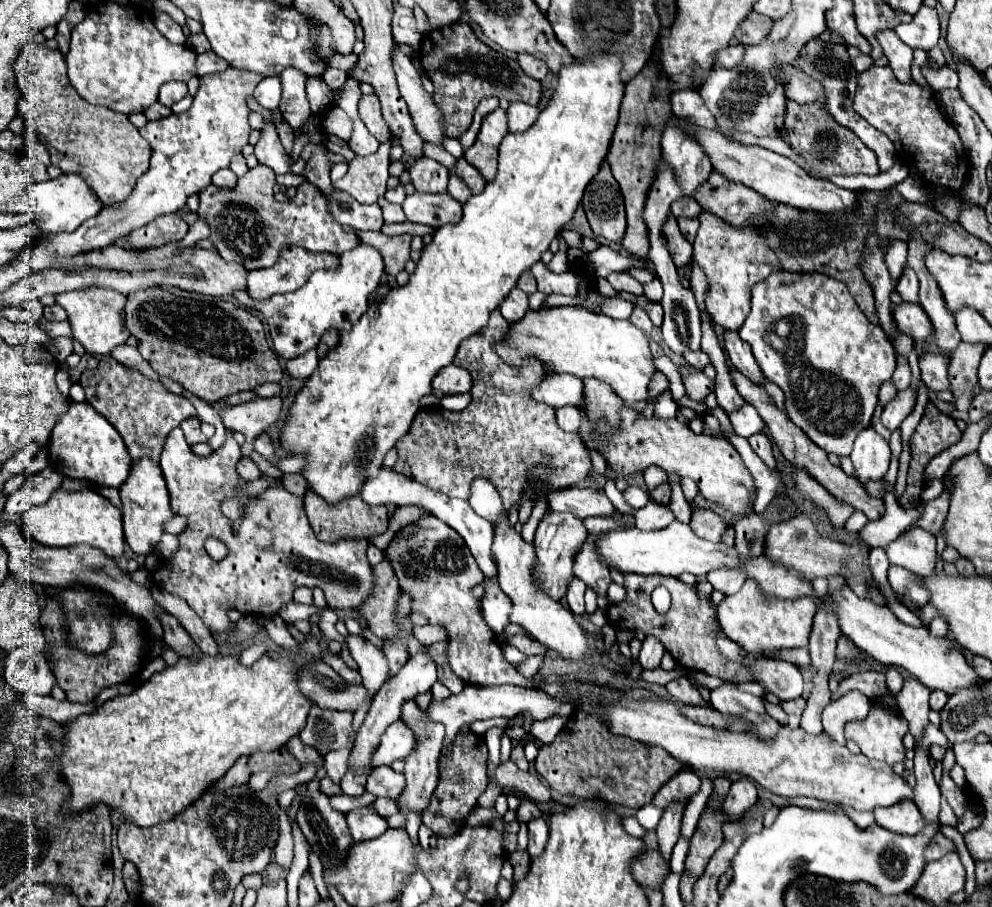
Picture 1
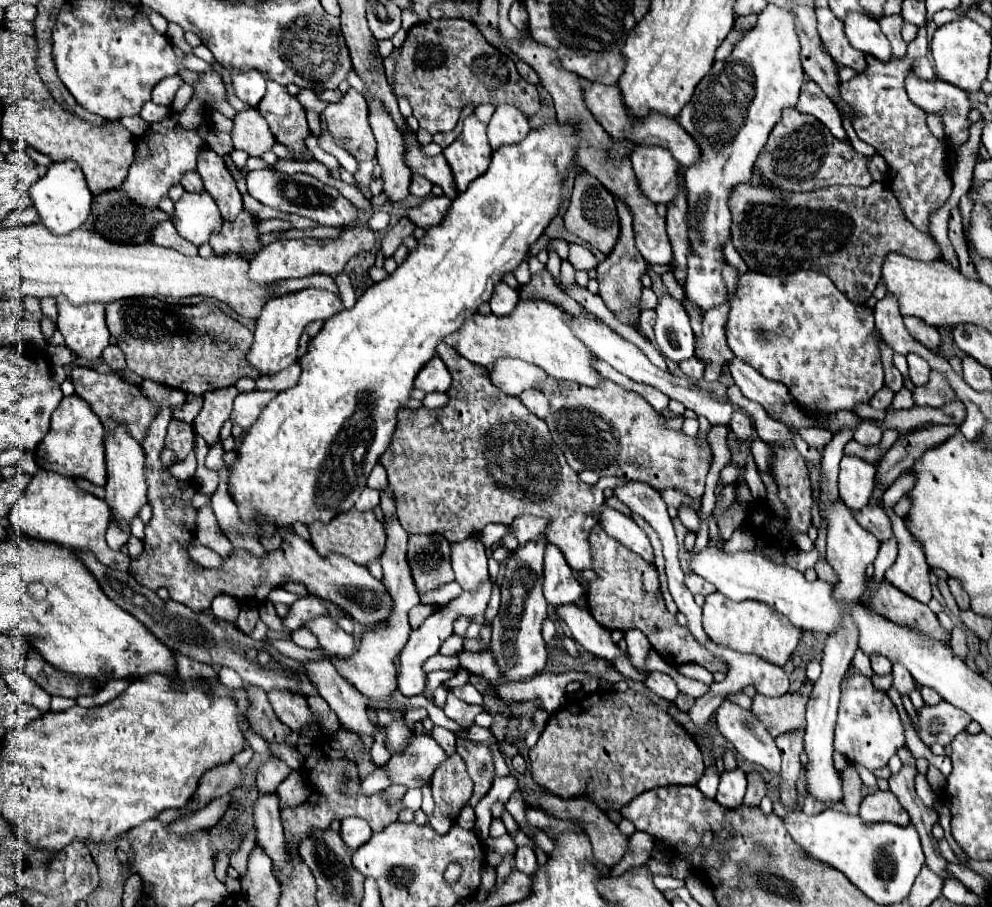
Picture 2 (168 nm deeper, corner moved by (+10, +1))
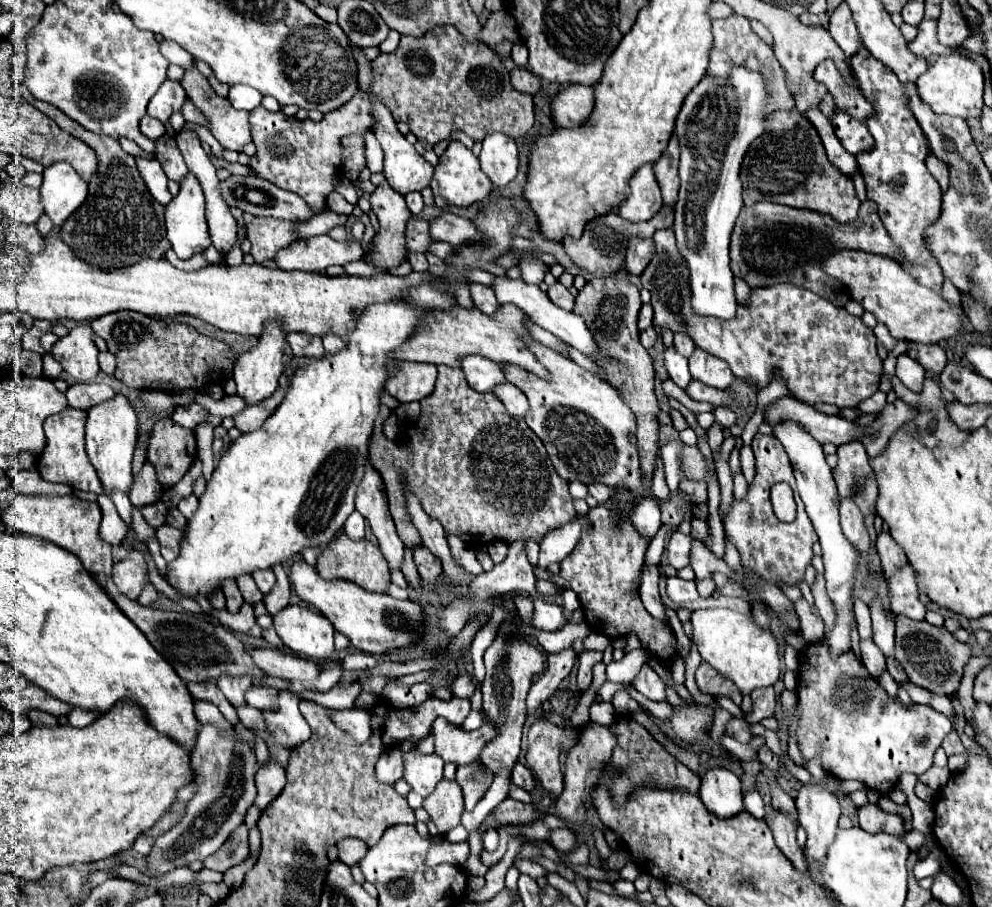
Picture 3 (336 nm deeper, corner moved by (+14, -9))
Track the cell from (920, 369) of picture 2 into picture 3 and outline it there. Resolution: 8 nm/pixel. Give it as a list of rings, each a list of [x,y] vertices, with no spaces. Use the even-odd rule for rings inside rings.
[[[903,353],[897,357],[897,377],[903,381],[907,389],[919,393],[923,387],[925,371],[921,365],[917,365],[917,361],[913,361],[907,353]]]

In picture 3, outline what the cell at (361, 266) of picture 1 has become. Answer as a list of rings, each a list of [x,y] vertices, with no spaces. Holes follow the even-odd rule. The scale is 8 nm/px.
[[[267,323],[265,333],[259,337],[257,345],[241,355],[233,367],[233,379],[237,383],[237,395],[247,403],[247,405],[257,405],[263,399],[271,397],[273,391],[277,389],[277,379],[283,373],[283,347],[285,347],[285,337],[287,333],[281,331],[277,323]]]

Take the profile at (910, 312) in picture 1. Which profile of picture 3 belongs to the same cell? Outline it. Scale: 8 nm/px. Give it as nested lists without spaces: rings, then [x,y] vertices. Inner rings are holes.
[[[909,343],[907,355],[915,359],[927,373],[939,375],[947,365],[947,355],[939,345],[925,345],[925,343]]]

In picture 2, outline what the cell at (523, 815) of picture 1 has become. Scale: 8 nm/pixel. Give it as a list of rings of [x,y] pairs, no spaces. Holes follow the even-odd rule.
[[[527,807],[527,809],[525,809],[525,817],[527,817],[527,821],[529,821],[533,827],[537,827],[537,829],[545,829],[545,827],[549,825],[549,819],[547,819],[547,815],[545,815],[541,809]]]

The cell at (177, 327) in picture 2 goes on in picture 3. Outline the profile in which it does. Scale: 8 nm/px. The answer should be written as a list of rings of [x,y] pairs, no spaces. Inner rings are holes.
[[[117,311],[93,321],[91,329],[105,339],[107,349],[117,357],[115,377],[127,387],[171,393],[193,389],[203,393],[213,371],[219,373],[221,381],[227,379],[233,369],[231,345],[205,337],[183,323],[161,323],[135,311]]]

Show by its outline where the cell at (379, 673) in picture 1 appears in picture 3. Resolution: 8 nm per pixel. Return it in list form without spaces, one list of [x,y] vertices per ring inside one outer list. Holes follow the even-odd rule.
[[[287,605],[273,615],[273,627],[287,647],[313,661],[335,655],[331,621],[307,605]]]

